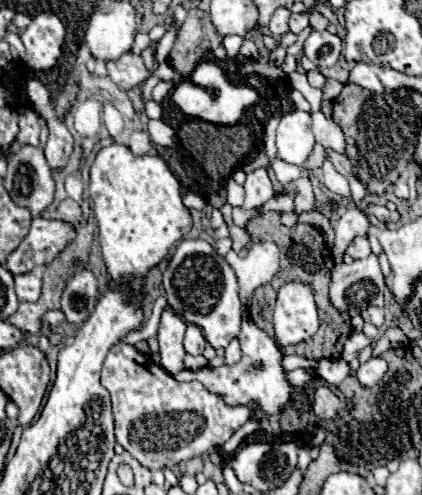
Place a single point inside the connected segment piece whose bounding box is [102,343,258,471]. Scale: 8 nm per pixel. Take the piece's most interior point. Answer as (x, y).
(159, 421)

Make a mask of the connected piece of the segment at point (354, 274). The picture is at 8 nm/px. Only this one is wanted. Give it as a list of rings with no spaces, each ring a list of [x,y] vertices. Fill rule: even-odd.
[[[370,253],[352,265],[340,263],[332,269],[330,297],[338,311],[358,315],[366,305],[384,305],[384,275],[378,257]]]

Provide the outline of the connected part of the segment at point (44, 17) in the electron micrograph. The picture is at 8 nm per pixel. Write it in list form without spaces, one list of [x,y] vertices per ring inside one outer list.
[[[54,13],[36,15],[28,29],[20,33],[20,39],[26,47],[24,63],[36,71],[52,69],[62,53],[64,35],[64,25]]]

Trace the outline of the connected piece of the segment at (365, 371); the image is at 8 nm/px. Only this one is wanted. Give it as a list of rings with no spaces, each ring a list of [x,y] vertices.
[[[372,357],[372,359],[368,359],[366,363],[362,363],[362,365],[358,367],[356,377],[358,377],[358,381],[360,381],[364,387],[374,387],[374,385],[382,379],[382,375],[384,375],[386,371],[388,371],[386,359],[382,359],[382,357]]]

